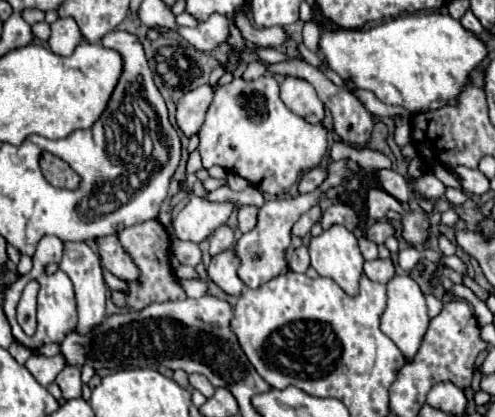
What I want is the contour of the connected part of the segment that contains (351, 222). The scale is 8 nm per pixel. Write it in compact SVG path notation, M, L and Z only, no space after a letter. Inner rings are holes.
M334 204L334 206L330 206L322 214L320 224L322 224L324 230L328 230L332 224L342 224L348 230L354 230L358 226L358 216L356 216L356 212L350 206L346 206L346 204Z

